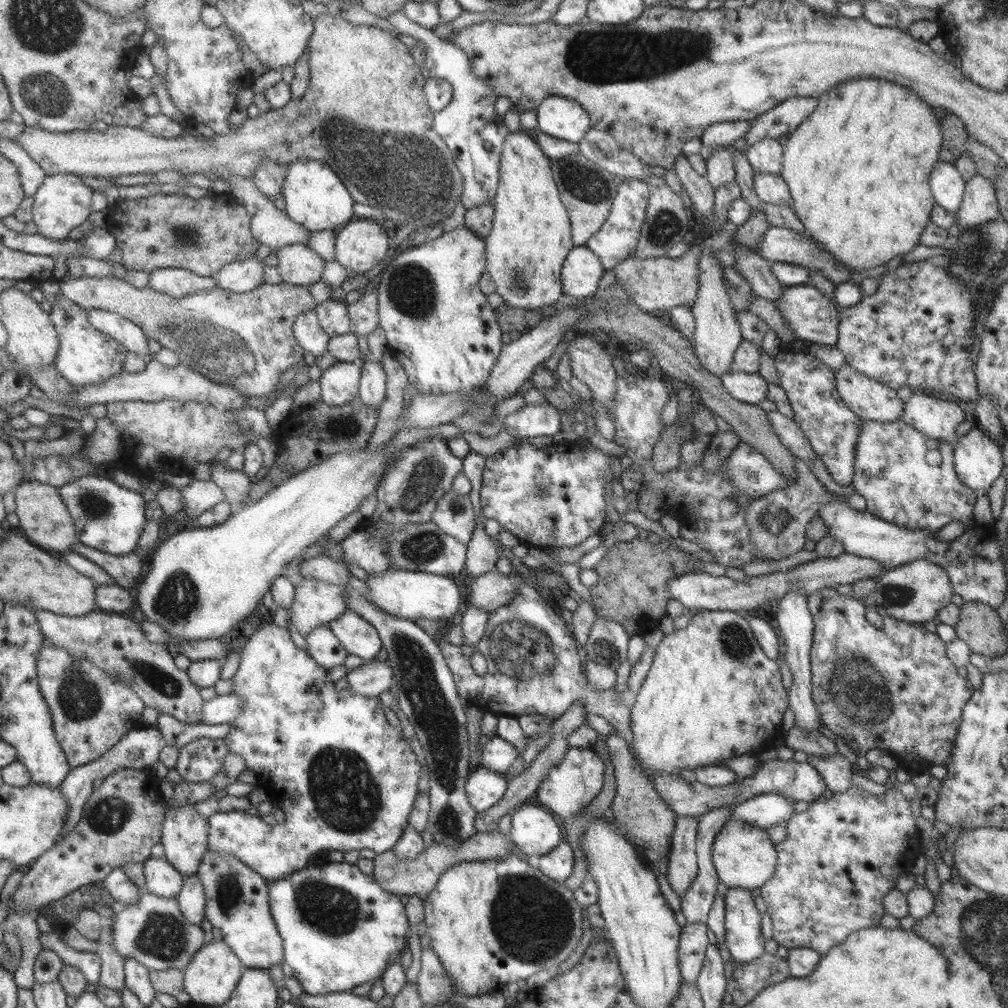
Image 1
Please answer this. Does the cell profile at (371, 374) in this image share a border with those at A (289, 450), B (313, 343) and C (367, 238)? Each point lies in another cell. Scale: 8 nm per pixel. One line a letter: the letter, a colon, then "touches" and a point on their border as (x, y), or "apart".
A: touches (366, 404)
B: apart
C: apart

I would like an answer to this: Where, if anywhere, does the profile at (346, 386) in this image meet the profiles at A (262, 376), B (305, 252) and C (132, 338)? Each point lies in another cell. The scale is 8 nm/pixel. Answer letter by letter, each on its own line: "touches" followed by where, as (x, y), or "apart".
A: apart
B: apart
C: apart

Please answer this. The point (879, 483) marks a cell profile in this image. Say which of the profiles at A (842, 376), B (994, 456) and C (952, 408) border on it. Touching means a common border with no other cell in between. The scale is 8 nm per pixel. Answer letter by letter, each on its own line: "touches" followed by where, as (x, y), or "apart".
A: touches (880, 422)
B: touches (955, 471)
C: touches (923, 434)

